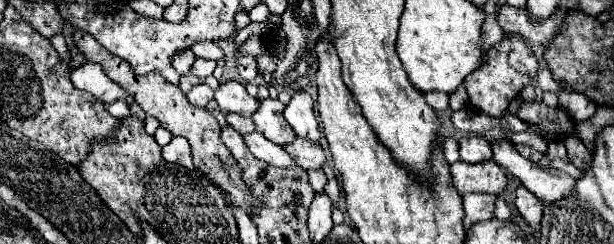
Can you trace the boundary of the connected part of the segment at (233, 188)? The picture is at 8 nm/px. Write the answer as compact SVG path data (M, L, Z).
M74 30L72 34L74 38L74 44L78 46L78 50L84 54L84 58L88 62L96 62L102 66L104 74L108 78L112 78L116 84L120 84L122 88L126 88L132 96L134 96L134 102L138 102L142 106L142 110L148 114L148 116L154 116L158 118L160 126L164 126L172 136L184 136L188 142L190 142L190 148L192 148L192 160L196 164L196 168L210 180L210 182L216 182L220 186L222 192L226 192L232 202L236 206L240 206L244 212L250 210L250 190L244 186L242 182L242 174L238 170L238 164L234 162L230 150L226 150L224 142L220 140L220 124L218 120L206 110L206 108L196 108L188 102L188 98L182 94L182 90L176 86L176 84L170 84L168 80L164 80L162 74L154 72L154 74L144 74L144 76L138 76L134 74L132 66L126 64L122 58L116 58L114 54L110 54L106 48L102 48L90 34L82 32L82 30Z

